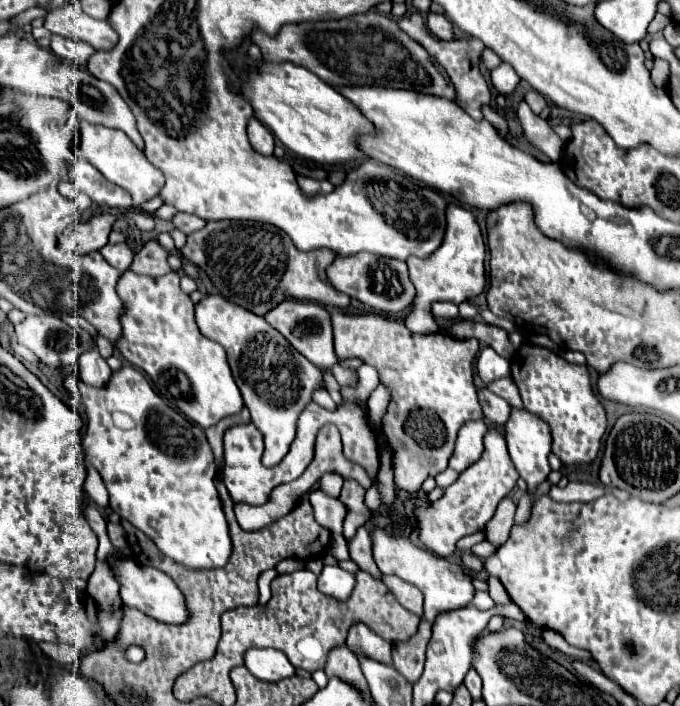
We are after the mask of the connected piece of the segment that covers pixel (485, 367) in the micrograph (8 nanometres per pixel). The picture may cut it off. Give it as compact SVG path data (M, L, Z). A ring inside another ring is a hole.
M490 346L485 347L478 356L477 369L485 386L492 381L511 374L511 362L497 354Z

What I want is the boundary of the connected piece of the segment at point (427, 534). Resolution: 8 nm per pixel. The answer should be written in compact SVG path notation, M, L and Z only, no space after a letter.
M488 426L488 432L484 436L484 452L480 460L476 460L470 468L466 468L460 474L460 478L446 488L440 500L432 502L428 508L416 510L420 540L426 544L430 552L450 558L460 538L484 530L484 524L494 516L498 502L504 496L508 496L508 492L516 486L516 480L518 480L518 472L508 456L502 430L496 426Z

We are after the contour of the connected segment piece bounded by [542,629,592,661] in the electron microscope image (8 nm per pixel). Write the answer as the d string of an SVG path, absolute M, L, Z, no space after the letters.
M543 630L542 636L549 646L570 657L573 657L574 659L582 661L592 659L591 655L587 651L569 645L559 634L556 634L556 632L553 630Z

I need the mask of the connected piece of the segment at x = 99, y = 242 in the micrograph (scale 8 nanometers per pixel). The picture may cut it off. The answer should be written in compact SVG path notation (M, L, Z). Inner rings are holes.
M94 216L88 222L74 222L58 234L58 248L76 254L96 252L106 246L114 220L114 216Z

